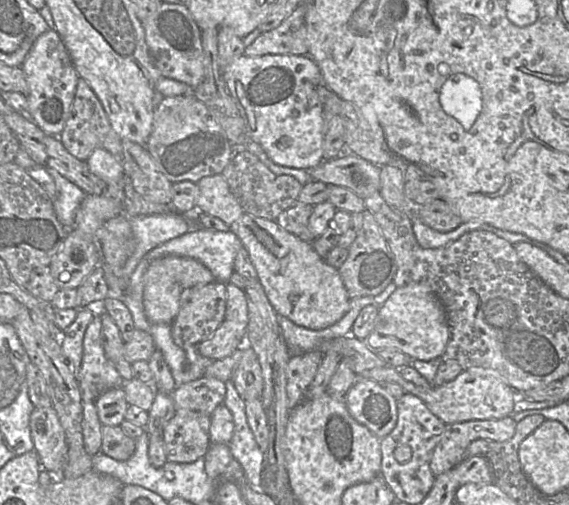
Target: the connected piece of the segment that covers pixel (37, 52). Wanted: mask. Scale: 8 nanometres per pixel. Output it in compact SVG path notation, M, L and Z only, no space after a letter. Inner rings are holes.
M48 29L35 40L21 67L28 85L26 114L43 132L59 137L72 111L79 76L54 29Z

